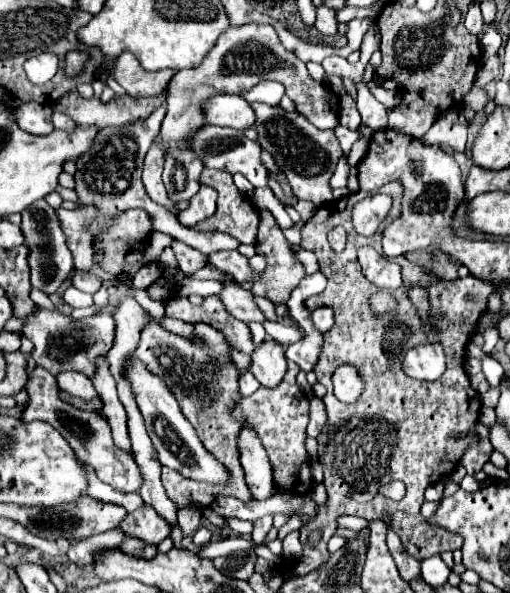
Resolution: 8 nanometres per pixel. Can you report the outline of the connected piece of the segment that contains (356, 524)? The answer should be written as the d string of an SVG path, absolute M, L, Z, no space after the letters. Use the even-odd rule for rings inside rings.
M341 516L337 519L339 528L348 528L355 531L359 531L360 529L366 528L370 526L370 522L366 521L363 518L355 517L355 516Z

